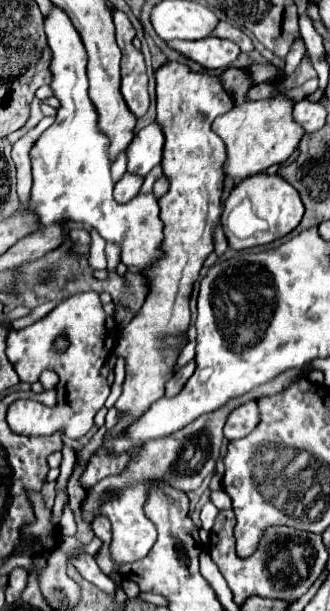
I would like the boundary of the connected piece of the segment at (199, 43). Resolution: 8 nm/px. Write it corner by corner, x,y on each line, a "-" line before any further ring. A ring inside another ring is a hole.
214,36
194,40
194,42
172,40
172,42
168,42
168,46
208,70
224,70
240,54
240,48
234,42
214,38

